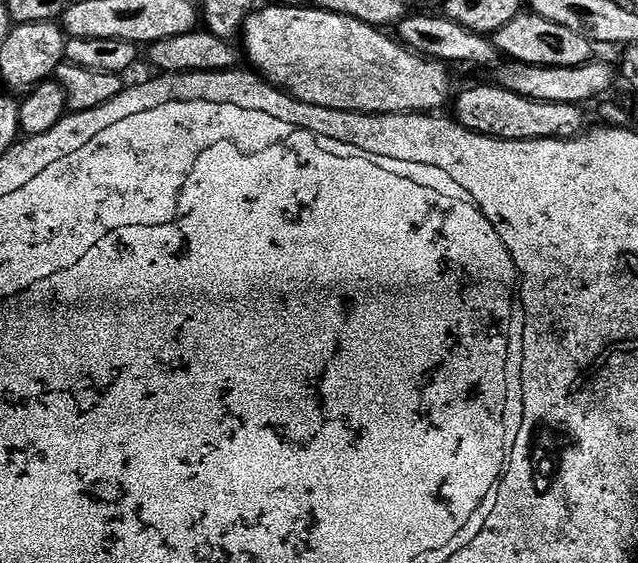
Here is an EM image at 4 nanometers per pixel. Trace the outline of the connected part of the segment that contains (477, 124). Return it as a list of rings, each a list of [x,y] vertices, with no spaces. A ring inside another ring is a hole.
[[[488,82],[488,84],[480,84],[477,88],[468,88],[460,97],[457,95],[456,100],[456,113],[454,113],[454,119],[456,123],[461,124],[468,132],[477,132],[483,136],[493,136],[495,140],[571,140],[585,131],[586,125],[584,125],[584,116],[579,107],[575,104],[555,104],[554,102],[534,102],[530,98],[522,98],[518,94],[510,94],[510,90],[498,87],[495,82]]]

